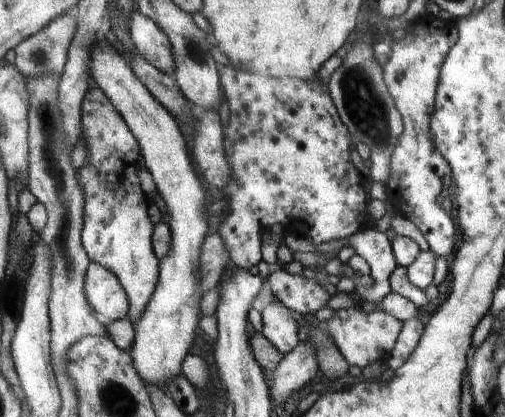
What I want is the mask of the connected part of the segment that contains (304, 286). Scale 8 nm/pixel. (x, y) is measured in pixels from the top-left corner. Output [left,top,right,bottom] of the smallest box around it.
[269,268,331,316]

